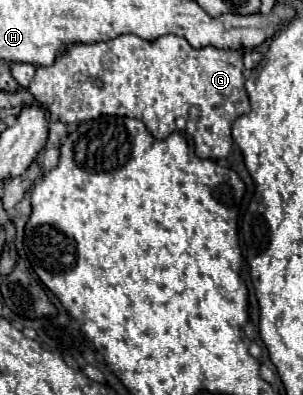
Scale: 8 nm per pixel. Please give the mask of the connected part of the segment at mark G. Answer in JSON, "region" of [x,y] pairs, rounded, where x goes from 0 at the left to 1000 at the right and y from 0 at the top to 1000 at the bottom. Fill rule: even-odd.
{"region":[[[393,89],[307,114],[248,109],[162,170],[122,170],[122,190],[96,215],[102,241],[135,256],[175,296],[208,311],[281,311],[330,291],[413,291],[465,301],[512,352],[545,352],[571,332],[597,332],[644,357],[644,387],[663,403],[736,403],[762,387],[762,316],[782,296],[822,286],[822,246],[809,235],[802,129],[663,119],[637,124],[604,94],[538,89],[512,104],[479,104],[452,89]]]}

